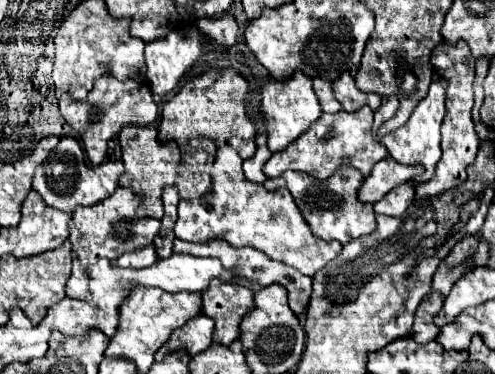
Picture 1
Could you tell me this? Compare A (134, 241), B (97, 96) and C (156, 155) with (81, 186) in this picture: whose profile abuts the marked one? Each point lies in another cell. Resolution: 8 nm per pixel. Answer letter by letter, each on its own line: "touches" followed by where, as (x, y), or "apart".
A: touches (96, 202)
B: touches (86, 156)
C: touches (122, 172)

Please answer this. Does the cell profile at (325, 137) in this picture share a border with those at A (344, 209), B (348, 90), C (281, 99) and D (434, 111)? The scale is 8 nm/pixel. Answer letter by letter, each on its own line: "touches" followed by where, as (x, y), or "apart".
A: touches (319, 178)
B: touches (357, 109)
C: touches (300, 134)
D: touches (375, 137)

